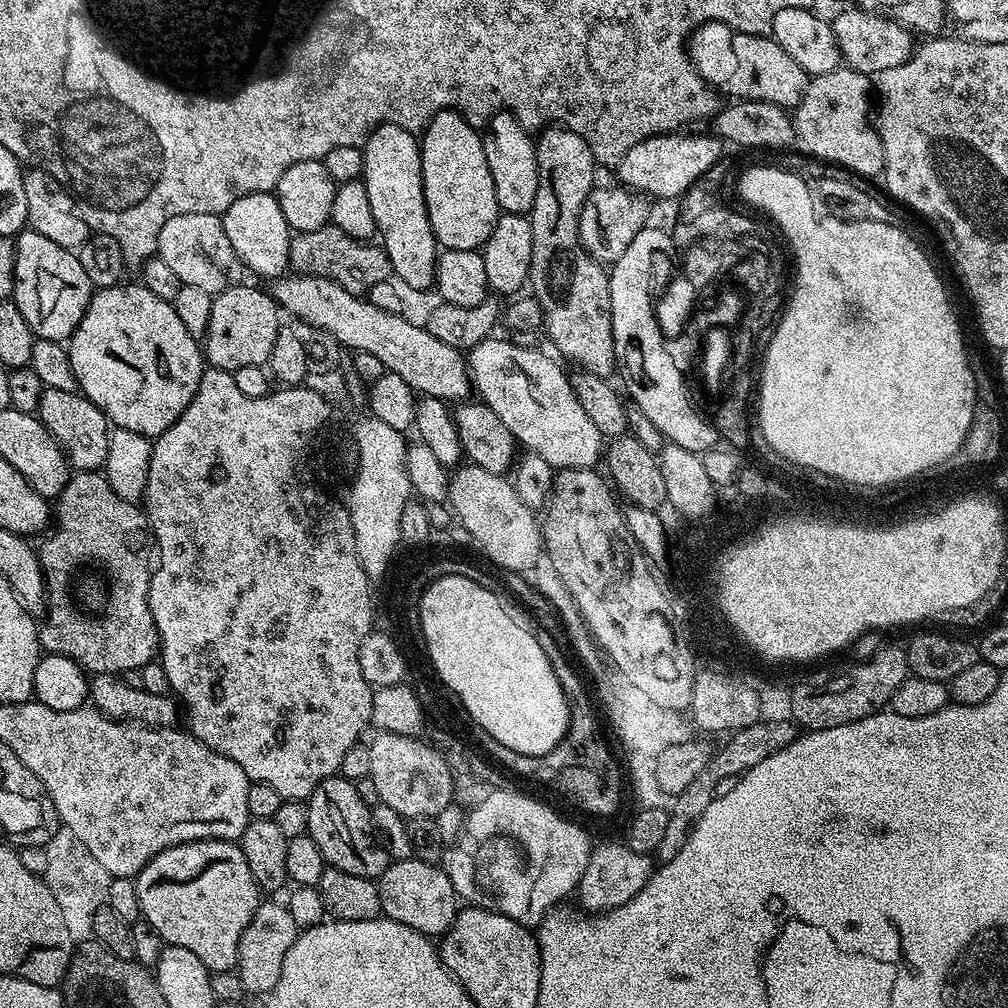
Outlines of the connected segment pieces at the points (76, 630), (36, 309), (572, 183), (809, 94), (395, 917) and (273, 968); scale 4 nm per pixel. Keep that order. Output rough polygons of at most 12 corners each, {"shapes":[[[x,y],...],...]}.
{"shapes":[[[76,472],[38,544],[41,649],[153,663],[143,507]],[[31,230],[11,299],[39,339],[67,341],[94,291],[79,255]],[[586,138],[536,140],[530,292],[577,369],[616,372],[608,272],[578,234]],[[847,66],[811,77],[794,110],[805,153],[879,177],[870,80]],[[392,860],[381,913],[439,938],[458,897],[443,867]],[[287,903],[254,910],[236,959],[245,993],[282,978],[298,929]]]}

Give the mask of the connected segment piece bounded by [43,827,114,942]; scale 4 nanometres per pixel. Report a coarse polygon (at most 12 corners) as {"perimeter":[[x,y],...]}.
{"perimeter":[[72,830],[45,844],[43,878],[75,941],[93,937],[114,878]]}

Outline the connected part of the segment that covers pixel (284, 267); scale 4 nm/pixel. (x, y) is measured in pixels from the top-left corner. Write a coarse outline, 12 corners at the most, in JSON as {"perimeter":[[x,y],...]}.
{"perimeter":[[272,192],[222,213],[245,269],[269,282],[290,265],[293,233]]}

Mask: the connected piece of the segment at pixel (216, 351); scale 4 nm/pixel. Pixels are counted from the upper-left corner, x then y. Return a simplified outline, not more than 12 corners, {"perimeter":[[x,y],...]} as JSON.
{"perimeter":[[241,282],[214,297],[202,351],[233,374],[267,365],[275,299]]}

